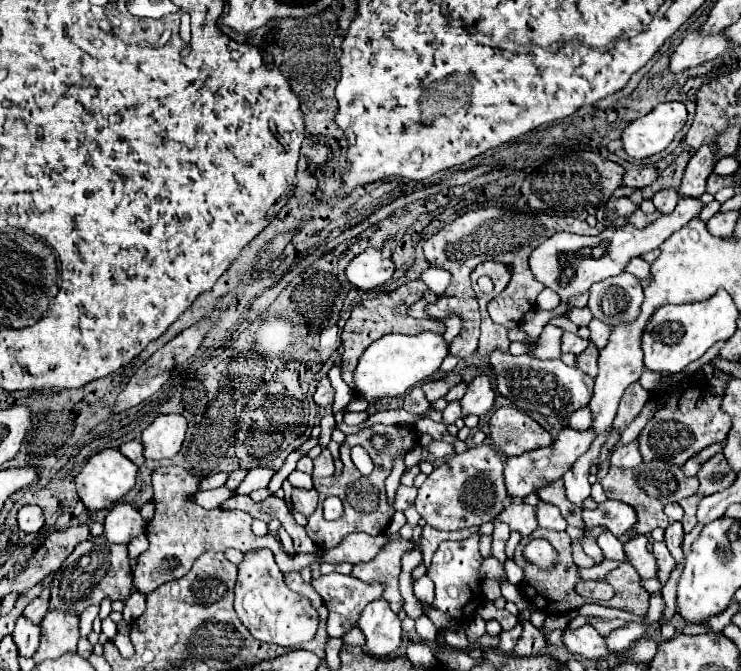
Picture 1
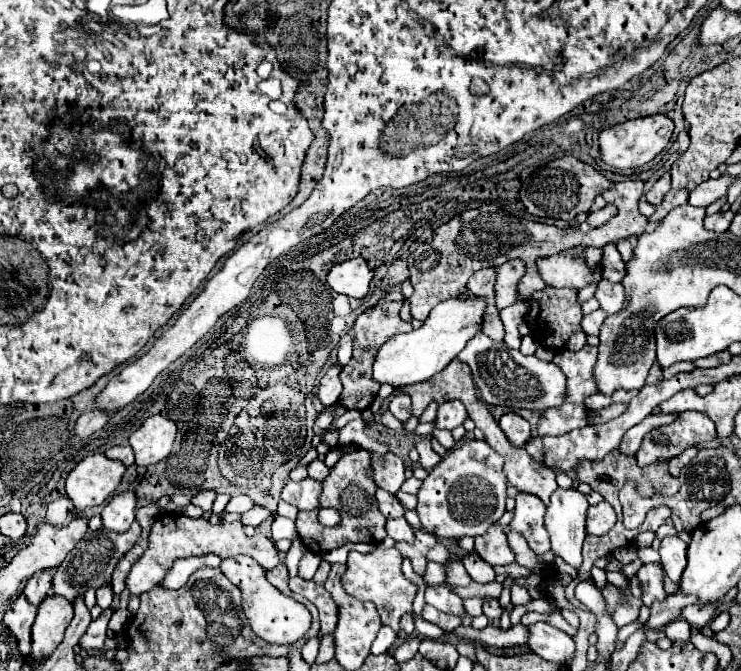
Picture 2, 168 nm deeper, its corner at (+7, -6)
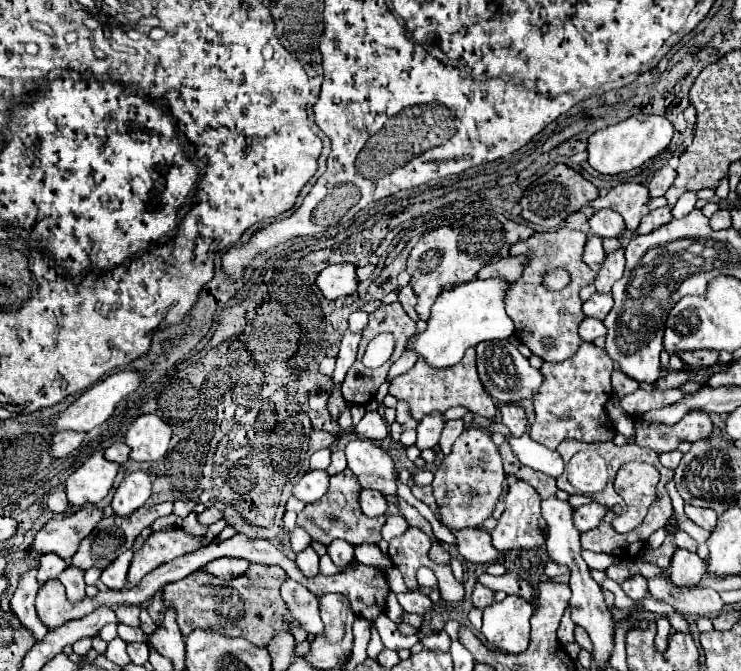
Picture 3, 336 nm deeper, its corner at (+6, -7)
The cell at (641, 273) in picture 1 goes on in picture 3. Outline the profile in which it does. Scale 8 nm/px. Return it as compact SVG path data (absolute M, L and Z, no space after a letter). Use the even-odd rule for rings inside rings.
M598 236L588 238L586 250L584 250L584 262L586 262L594 272L598 272L598 270L602 268L602 258L606 258L606 250L604 250L604 246L602 246L602 238L598 238Z

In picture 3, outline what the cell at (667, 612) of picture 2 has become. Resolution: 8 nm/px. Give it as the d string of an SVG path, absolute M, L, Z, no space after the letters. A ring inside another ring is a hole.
M650 578L648 588L656 600L670 604L676 612L686 616L716 618L724 608L720 594L712 588L680 590L680 588L674 588L670 582L666 582L666 578Z

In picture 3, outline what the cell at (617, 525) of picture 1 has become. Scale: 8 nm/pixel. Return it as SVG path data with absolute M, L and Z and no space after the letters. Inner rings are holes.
M592 502L588 506L576 508L574 524L578 526L580 532L588 532L588 530L594 530L602 522L602 516L606 516L606 514L608 514L606 506L598 504L598 502Z

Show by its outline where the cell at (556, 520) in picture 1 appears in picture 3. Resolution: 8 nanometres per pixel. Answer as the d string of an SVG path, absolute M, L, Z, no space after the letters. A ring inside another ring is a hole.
M514 482L504 496L506 512L498 520L498 526L490 532L492 542L498 550L538 550L546 542L546 522L540 512L540 496L526 482Z

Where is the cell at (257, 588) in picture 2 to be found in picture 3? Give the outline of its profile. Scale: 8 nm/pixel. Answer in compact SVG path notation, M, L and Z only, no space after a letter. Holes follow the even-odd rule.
M218 558L214 562L210 562L208 566L204 566L204 570L208 570L210 574L218 576L218 578L238 578L242 574L246 574L250 562L242 560L242 558Z

